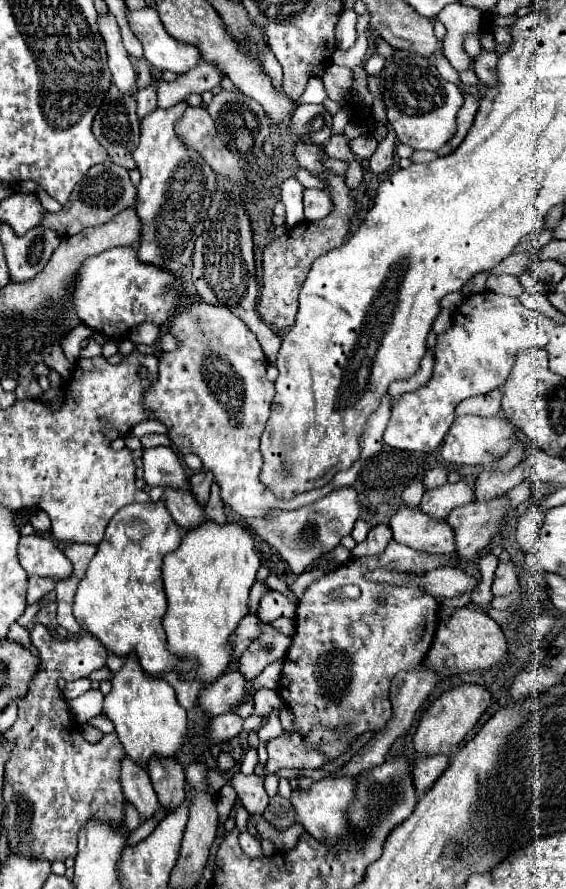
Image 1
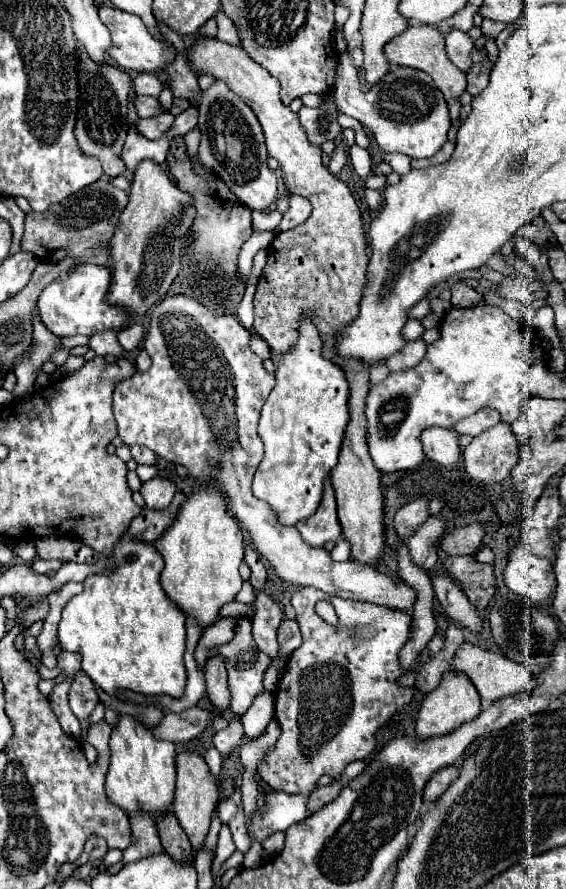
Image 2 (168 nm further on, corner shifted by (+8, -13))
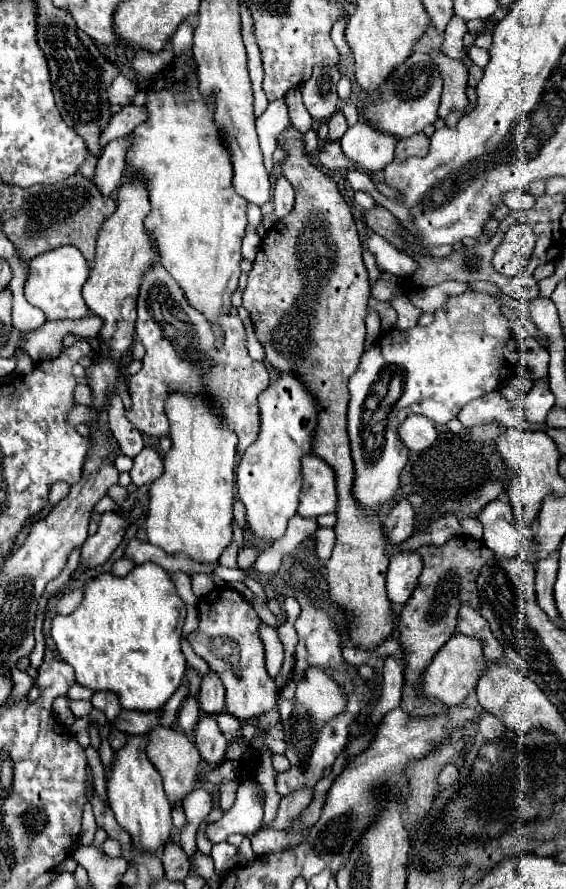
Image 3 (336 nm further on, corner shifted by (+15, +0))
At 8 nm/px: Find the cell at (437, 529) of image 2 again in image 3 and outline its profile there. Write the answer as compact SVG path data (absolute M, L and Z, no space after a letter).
M416 551L394 555L386 571L388 599L396 605L404 605L410 599L420 573L422 573L422 559Z

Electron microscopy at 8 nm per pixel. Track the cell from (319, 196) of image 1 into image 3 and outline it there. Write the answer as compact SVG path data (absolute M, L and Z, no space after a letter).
M280 177L276 179L274 185L274 215L264 217L264 225L272 227L276 221L284 219L292 211L292 207L294 207L294 189L286 177Z

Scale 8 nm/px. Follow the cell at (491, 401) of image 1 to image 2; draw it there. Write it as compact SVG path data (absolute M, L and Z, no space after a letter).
M481 408L479 412L467 416L467 418L461 418L459 422L455 422L453 430L457 430L457 434L469 434L469 436L479 436L481 432L489 430L491 426L499 424L501 422L501 416L497 410L493 408Z

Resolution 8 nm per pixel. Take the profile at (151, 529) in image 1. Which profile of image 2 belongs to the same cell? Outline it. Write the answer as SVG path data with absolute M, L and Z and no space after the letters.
M125 532L113 546L111 558L115 562L111 572L87 576L87 580L83 582L83 592L73 596L63 608L63 616L59 622L61 648L81 652L81 666L87 676L111 696L121 688L147 696L181 696L185 688L185 616L183 612L179 612L179 608L175 608L175 604L169 604L159 584L159 572L163 570L161 554L151 542L133 540Z

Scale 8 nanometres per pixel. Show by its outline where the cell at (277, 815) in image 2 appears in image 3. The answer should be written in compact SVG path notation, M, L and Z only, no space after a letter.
M242 781L238 785L236 803L222 815L220 821L214 821L206 827L206 837L212 843L222 843L232 833L254 835L262 825L262 805L264 793L258 793L252 781Z

